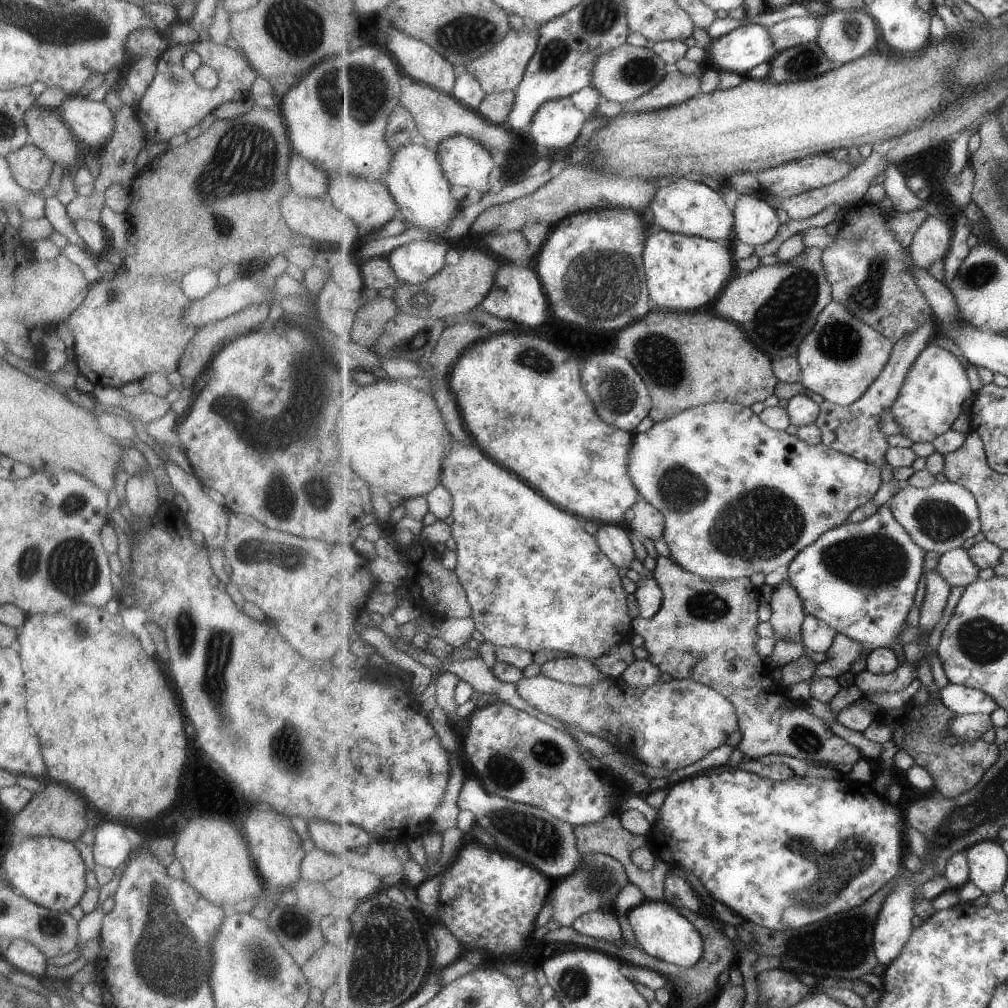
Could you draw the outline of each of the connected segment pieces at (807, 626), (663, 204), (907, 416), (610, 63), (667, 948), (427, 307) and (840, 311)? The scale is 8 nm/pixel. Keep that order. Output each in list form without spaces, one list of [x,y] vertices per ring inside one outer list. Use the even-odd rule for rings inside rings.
[[[810,613],[806,614],[803,620],[803,636],[801,642],[806,652],[823,652],[827,653],[833,646],[837,630],[829,626],[825,620],[821,620]]]
[[[683,177],[675,179],[671,184],[659,188],[648,208],[655,216],[654,224],[672,233],[728,243],[735,230],[735,211],[727,206],[721,192],[713,190],[703,181],[691,181]]]
[[[936,343],[923,350],[921,356],[907,374],[907,380],[893,404],[893,414],[901,433],[913,442],[933,442],[935,438],[953,428],[955,420],[963,414],[965,402],[969,402],[975,391],[971,388],[963,362]]]
[[[628,42],[622,47],[615,48],[613,52],[605,52],[599,56],[599,62],[595,64],[595,74],[592,85],[611,101],[629,104],[633,100],[639,100],[639,96],[645,96],[655,86],[666,79],[670,67],[665,64],[653,49],[633,46]]]
[[[644,899],[628,911],[628,917],[636,941],[647,954],[680,968],[698,967],[703,956],[703,938],[695,924],[683,916],[677,907],[664,900]]]
[[[464,250],[459,253],[456,263],[447,265],[435,277],[421,284],[401,283],[395,287],[392,299],[400,313],[423,317],[425,320],[441,320],[447,316],[481,309],[482,302],[495,285],[495,276],[504,261],[505,259],[497,260],[497,257],[487,250]]]
[[[832,300],[821,312],[815,328],[805,336],[796,358],[801,364],[801,381],[805,388],[819,394],[825,401],[849,406],[877,382],[894,350],[894,341],[851,314],[843,302]]]

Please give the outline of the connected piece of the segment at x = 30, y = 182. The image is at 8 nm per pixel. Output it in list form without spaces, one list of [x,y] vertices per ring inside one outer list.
[[[31,143],[9,152],[5,159],[15,182],[31,192],[42,190],[53,170],[52,160]]]

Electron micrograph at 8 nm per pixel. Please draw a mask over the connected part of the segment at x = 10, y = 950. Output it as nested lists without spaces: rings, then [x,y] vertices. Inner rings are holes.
[[[19,938],[11,940],[8,944],[3,959],[11,964],[14,970],[43,978],[45,975],[46,958],[39,948],[35,948],[31,942]]]

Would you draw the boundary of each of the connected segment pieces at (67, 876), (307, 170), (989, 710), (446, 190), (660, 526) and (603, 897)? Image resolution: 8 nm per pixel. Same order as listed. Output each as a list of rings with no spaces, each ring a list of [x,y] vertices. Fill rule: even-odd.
[[[14,832],[14,839],[3,856],[3,869],[6,881],[11,887],[23,894],[27,900],[51,911],[65,912],[73,908],[85,892],[86,866],[72,841],[65,841],[51,836],[23,836],[18,837]]]
[[[290,152],[289,162],[287,162],[287,180],[290,190],[297,194],[299,198],[326,197],[327,192],[327,175],[323,170],[319,170],[315,164],[305,160],[303,156]]]
[[[948,683],[939,691],[945,706],[957,714],[981,713],[990,716],[999,708],[995,698],[968,686]]]
[[[418,139],[409,145],[396,147],[391,168],[382,182],[391,190],[399,206],[399,215],[411,226],[429,228],[433,234],[443,234],[459,212],[459,199],[451,196],[452,182],[447,178],[436,147]]]
[[[641,498],[631,508],[628,520],[629,529],[637,530],[643,537],[661,540],[666,527],[666,516],[654,504]]]
[[[588,852],[581,856],[577,870],[560,881],[552,887],[550,894],[555,904],[553,919],[561,927],[573,927],[580,916],[601,910],[605,906],[613,906],[619,892],[629,884],[629,876],[625,865],[617,858],[603,853]]]

